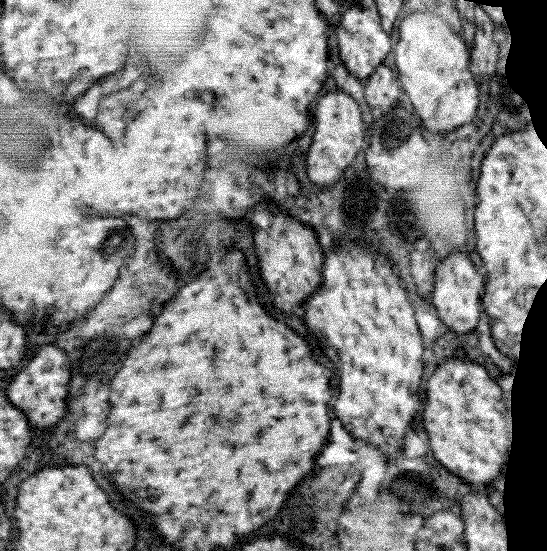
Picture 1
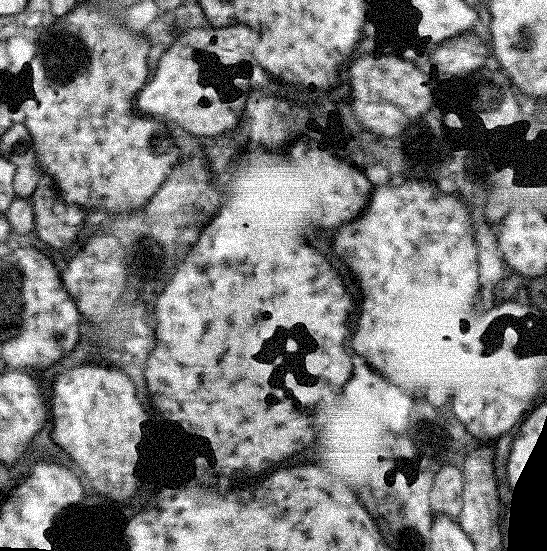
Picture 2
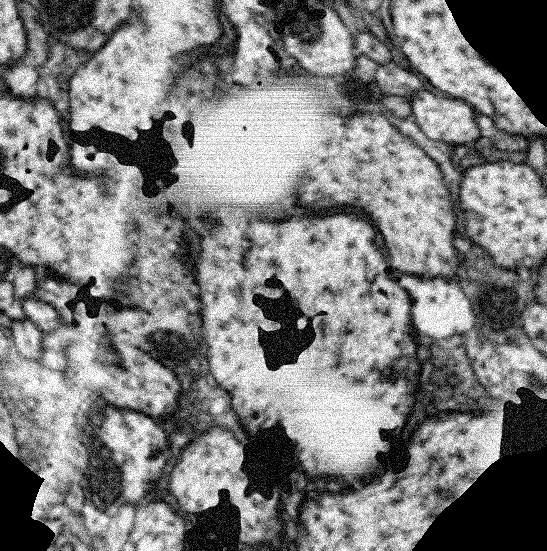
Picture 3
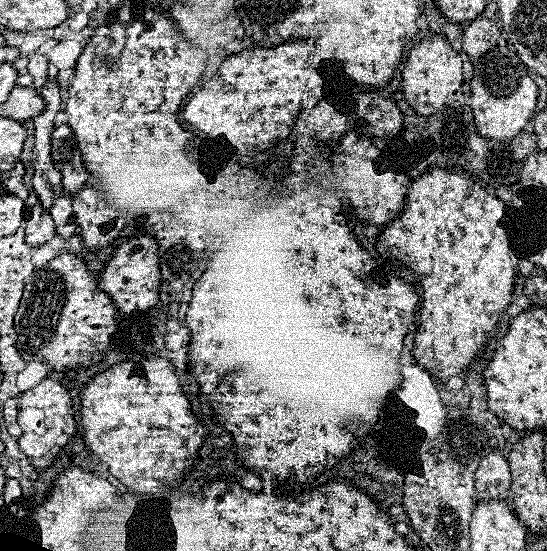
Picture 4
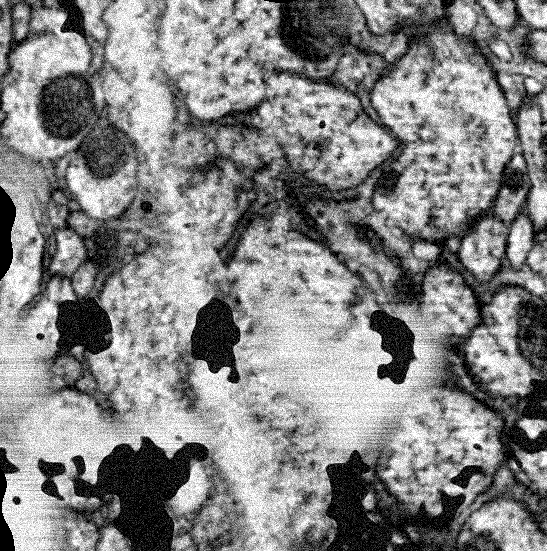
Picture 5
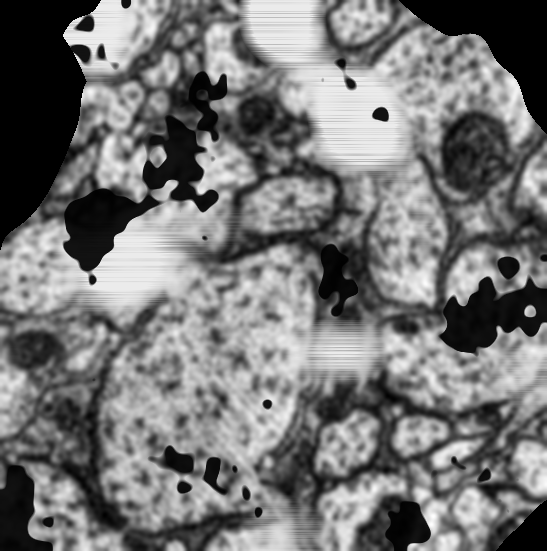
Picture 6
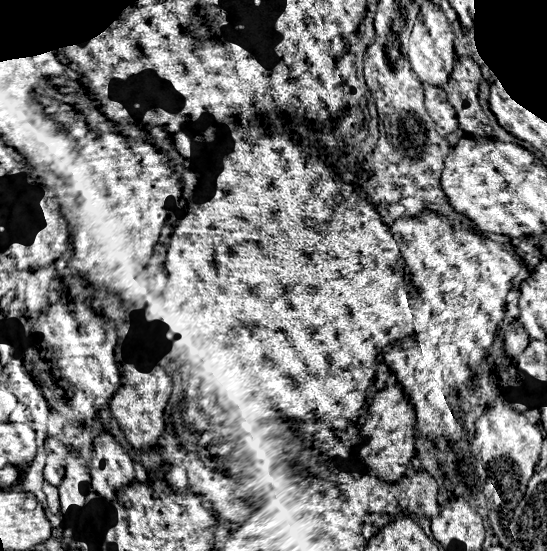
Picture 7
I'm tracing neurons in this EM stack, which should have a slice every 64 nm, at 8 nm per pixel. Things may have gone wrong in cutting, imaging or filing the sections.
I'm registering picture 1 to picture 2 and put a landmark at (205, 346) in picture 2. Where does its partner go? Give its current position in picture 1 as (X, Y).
(166, 408)

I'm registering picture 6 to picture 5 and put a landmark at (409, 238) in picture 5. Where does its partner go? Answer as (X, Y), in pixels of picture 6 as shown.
(370, 375)

